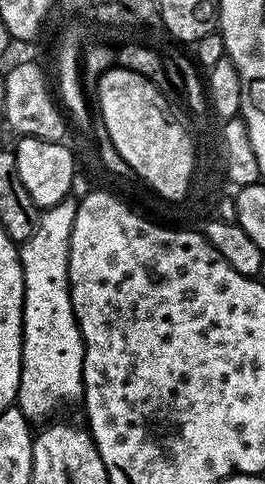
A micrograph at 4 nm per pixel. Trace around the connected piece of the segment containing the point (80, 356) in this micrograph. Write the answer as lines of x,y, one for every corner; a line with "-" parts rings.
67,198
65,200
61,200
60,202
56,202
56,206
52,206
51,208
45,209
38,217
38,225
36,226
36,230
32,234
32,238
28,238
24,241
20,248
20,255
22,258
22,277
24,278
24,286
26,287
26,293
24,294
24,306
22,307
22,373
20,374
20,386
18,387
18,398
16,401
16,407
26,415
27,420
31,422
37,422
37,420
45,421
47,418
45,416
50,416
53,414
57,408
62,408
65,404
70,404
73,400
81,401
83,399
82,395
82,371
84,370
84,342
82,341
82,335
80,334
80,330
78,329
78,323
76,322
76,318
74,317
74,311
72,310
72,298
70,297
70,275
68,274
68,258
70,257
70,239
72,238
72,222
76,222
76,210
78,209
78,200
74,198

